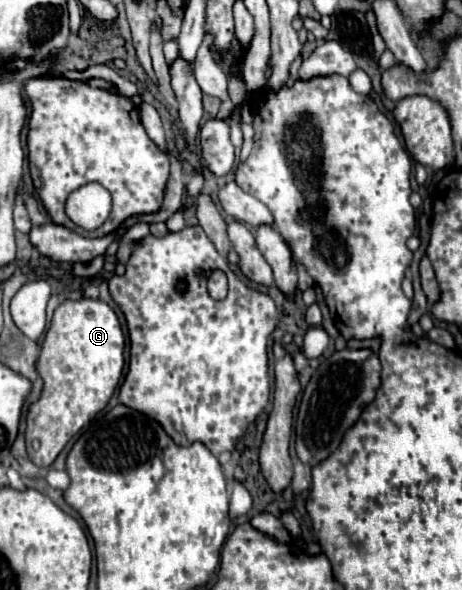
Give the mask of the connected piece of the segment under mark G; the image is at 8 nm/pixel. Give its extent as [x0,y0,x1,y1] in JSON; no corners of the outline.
[27,298,125,468]

